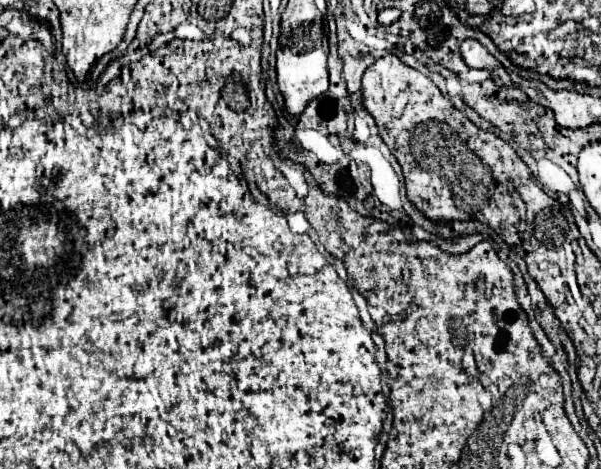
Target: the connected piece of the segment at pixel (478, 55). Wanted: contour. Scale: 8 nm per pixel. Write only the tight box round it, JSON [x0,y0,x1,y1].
[459,39,497,71]

